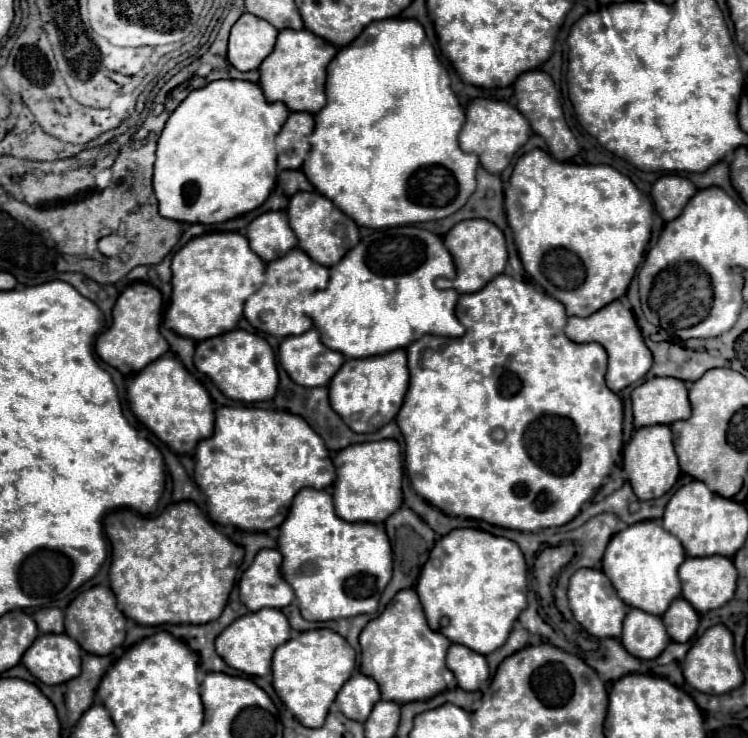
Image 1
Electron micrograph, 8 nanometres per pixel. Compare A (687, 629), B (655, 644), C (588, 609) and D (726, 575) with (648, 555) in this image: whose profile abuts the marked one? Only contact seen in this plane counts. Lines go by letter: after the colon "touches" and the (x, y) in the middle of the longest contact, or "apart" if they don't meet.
A: touches (669, 604)
B: touches (645, 610)
C: touches (614, 588)
D: touches (678, 575)

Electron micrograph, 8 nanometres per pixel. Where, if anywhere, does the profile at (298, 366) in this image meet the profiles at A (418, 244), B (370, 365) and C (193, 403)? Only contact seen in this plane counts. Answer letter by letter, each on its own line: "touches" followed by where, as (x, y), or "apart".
A: touches (325, 343)
B: touches (336, 372)
C: apart

